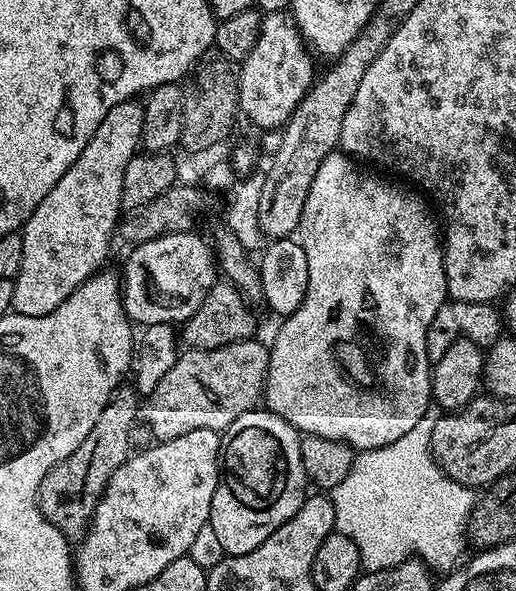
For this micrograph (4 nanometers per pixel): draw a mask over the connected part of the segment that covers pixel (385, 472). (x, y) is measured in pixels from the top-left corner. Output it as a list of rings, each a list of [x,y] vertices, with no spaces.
[[[429,406],[426,414],[422,414],[422,418],[418,418],[418,423],[407,432],[402,434],[402,438],[390,442],[390,446],[382,446],[381,448],[365,448],[357,451],[352,458],[350,472],[342,478],[342,482],[338,482],[338,486],[331,489],[330,503],[332,506],[332,518],[334,521],[335,531],[342,533],[356,547],[360,555],[361,565],[367,571],[380,572],[384,568],[393,568],[399,564],[403,564],[409,558],[419,558],[429,569],[437,568],[440,574],[448,574],[457,567],[456,559],[460,556],[460,543],[463,545],[466,540],[466,525],[468,523],[468,515],[472,512],[474,503],[473,489],[467,488],[464,484],[454,482],[446,475],[446,473],[436,464],[436,459],[432,457],[432,431],[434,430],[434,422],[438,422],[438,418],[442,414],[441,409],[436,406]]]

